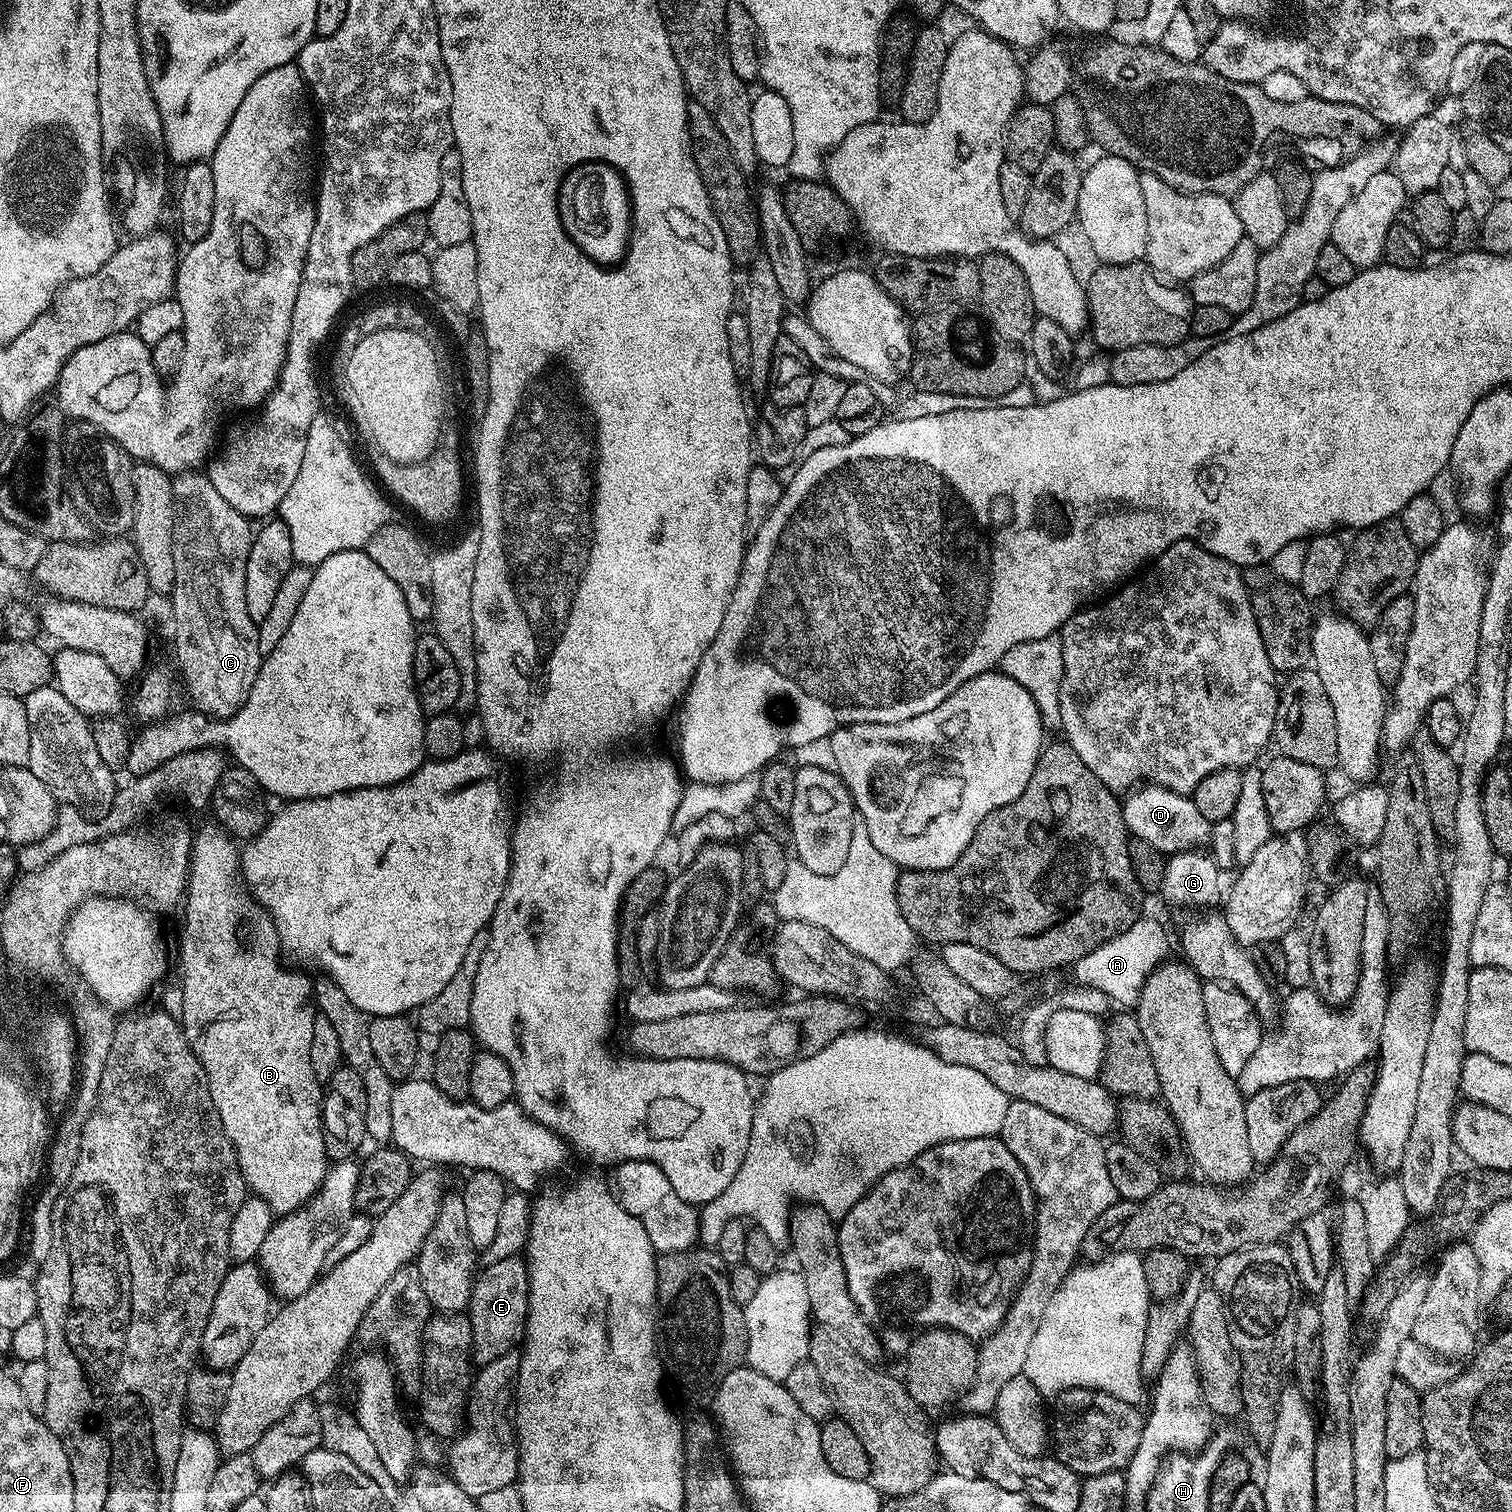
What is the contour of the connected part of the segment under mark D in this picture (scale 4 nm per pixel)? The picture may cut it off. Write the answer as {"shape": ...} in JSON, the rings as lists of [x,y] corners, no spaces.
{"shape":[[[1145,783],[1125,796],[1128,797],[1122,800],[1124,825],[1135,839],[1145,840],[1154,850],[1165,854],[1187,852],[1209,843],[1209,822],[1198,814],[1198,806],[1185,793]]]}

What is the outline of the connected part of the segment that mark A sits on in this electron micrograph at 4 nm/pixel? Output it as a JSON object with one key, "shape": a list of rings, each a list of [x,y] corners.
{"shape":[[[1141,916],[1129,930],[1076,960],[1072,966],[1073,979],[1079,985],[1102,991],[1115,1005],[1120,1004],[1119,1007],[1132,1008],[1140,997],[1146,978],[1169,957],[1169,948],[1163,926],[1152,918]]]}

